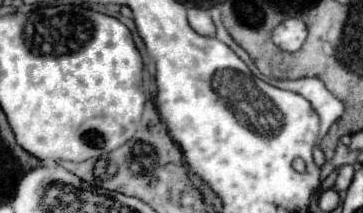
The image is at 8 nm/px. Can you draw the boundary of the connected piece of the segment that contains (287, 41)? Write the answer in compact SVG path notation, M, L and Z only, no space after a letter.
M291 18L291 20L285 20L283 24L279 24L273 30L271 38L273 38L273 44L279 46L281 50L297 52L307 38L307 26L299 18Z

